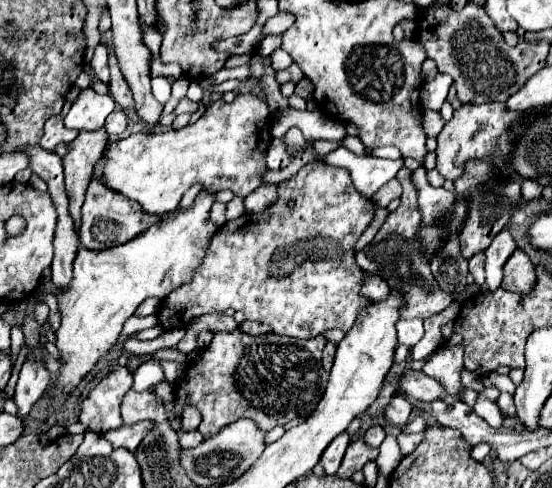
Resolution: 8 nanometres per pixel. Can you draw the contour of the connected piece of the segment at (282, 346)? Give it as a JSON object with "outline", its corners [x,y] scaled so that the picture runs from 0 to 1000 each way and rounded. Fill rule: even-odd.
{"outline":[[[433,676],[389,680],[382,705],[368,713],[364,738],[342,746],[335,775],[321,783],[317,840],[328,848],[335,828],[357,832],[368,852],[361,869],[368,898],[389,893],[411,869],[437,857],[462,861],[473,881],[516,873],[538,852],[556,857],[578,828],[589,803],[585,795],[592,791],[589,758],[582,750],[589,705],[592,693],[585,684],[542,697],[502,684],[447,689]]]}

